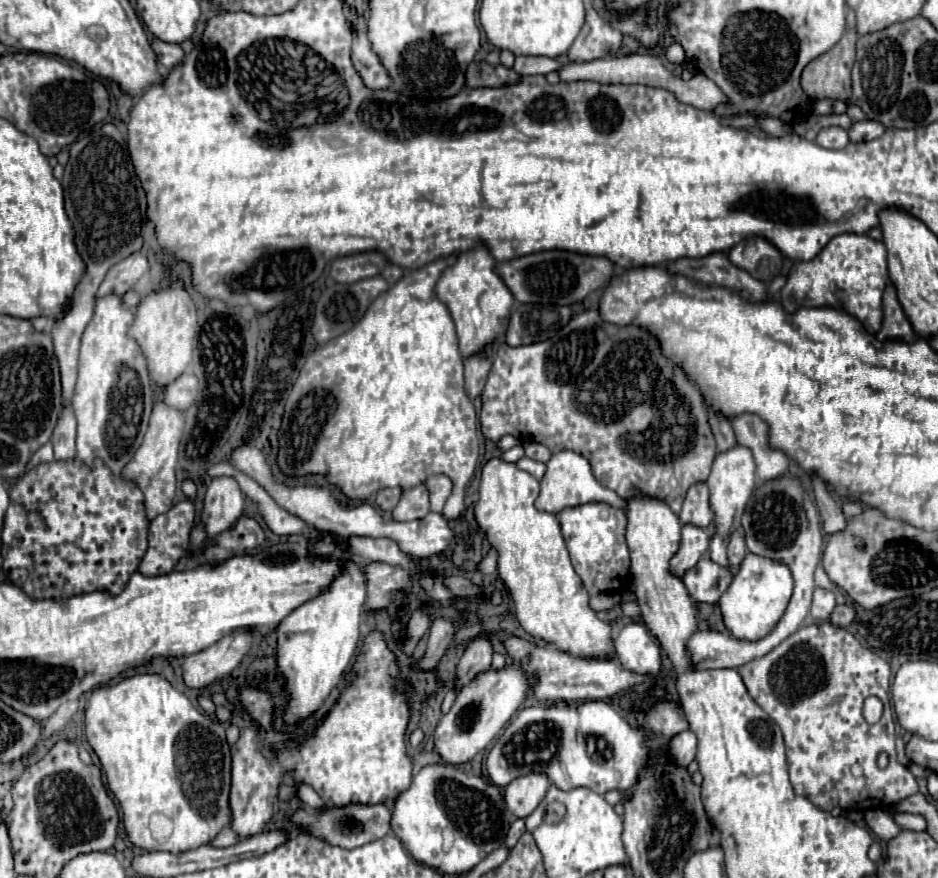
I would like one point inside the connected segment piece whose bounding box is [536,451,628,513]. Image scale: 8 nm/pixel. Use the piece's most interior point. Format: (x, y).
(568, 482)

